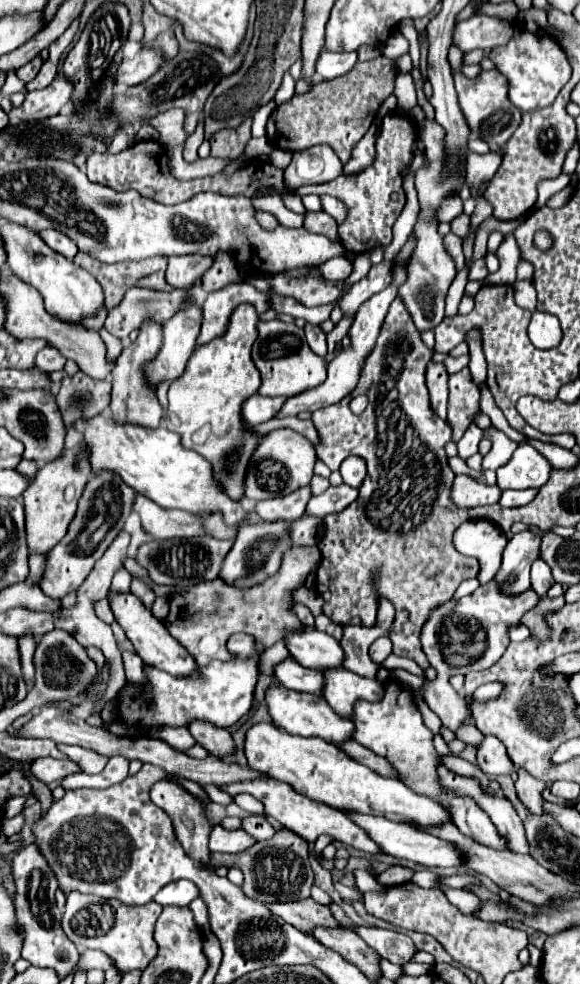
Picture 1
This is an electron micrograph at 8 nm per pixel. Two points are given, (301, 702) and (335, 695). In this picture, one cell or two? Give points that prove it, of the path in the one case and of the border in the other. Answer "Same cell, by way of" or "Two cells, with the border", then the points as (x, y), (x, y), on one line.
Two cells, with the border (323, 697), (326, 703), (340, 717), (351, 720)

